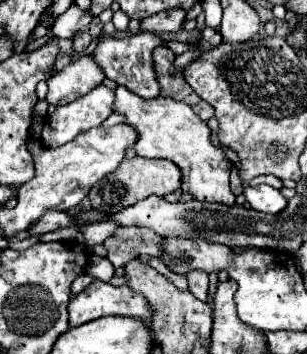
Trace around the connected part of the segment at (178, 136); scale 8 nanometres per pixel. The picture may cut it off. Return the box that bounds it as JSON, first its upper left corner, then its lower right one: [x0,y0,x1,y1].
[113,87,235,205]

